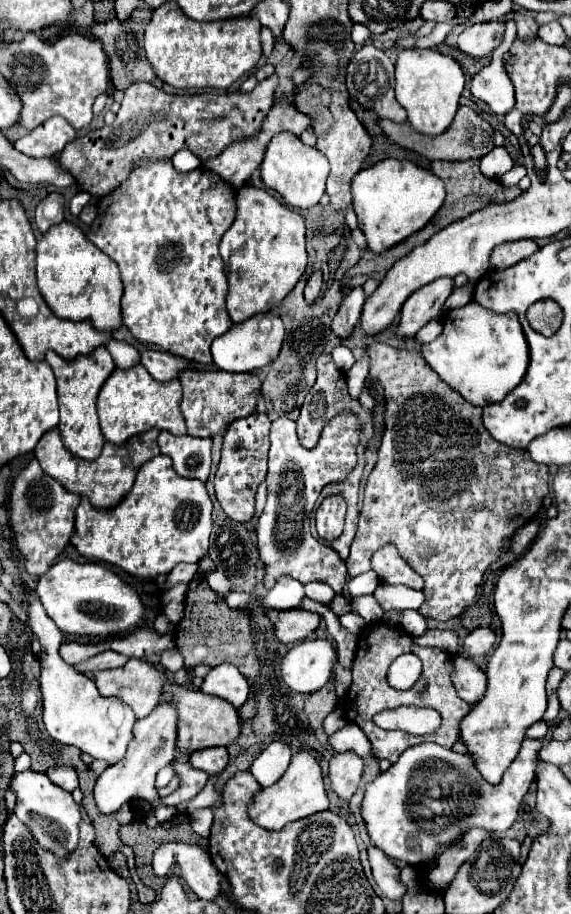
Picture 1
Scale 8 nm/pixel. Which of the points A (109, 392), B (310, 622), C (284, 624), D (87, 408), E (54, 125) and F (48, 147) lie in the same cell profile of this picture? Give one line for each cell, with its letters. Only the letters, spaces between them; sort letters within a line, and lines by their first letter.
A
B C
D
E F

